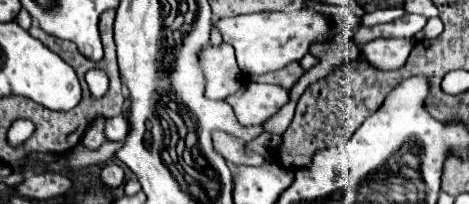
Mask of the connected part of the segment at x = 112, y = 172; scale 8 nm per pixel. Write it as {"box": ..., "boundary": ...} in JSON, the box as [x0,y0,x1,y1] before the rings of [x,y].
{"box":[100,163,124,187],"boundary":[[[108,163],[104,169],[102,169],[102,175],[100,175],[100,183],[104,187],[118,187],[124,183],[124,169],[118,165],[118,163]]]}

